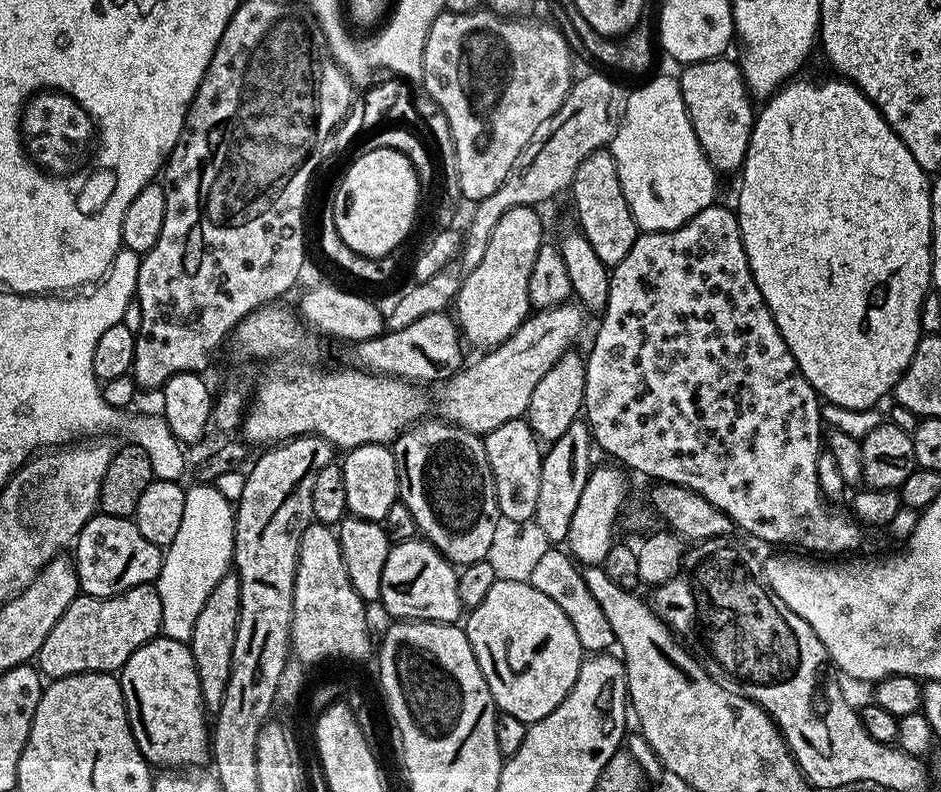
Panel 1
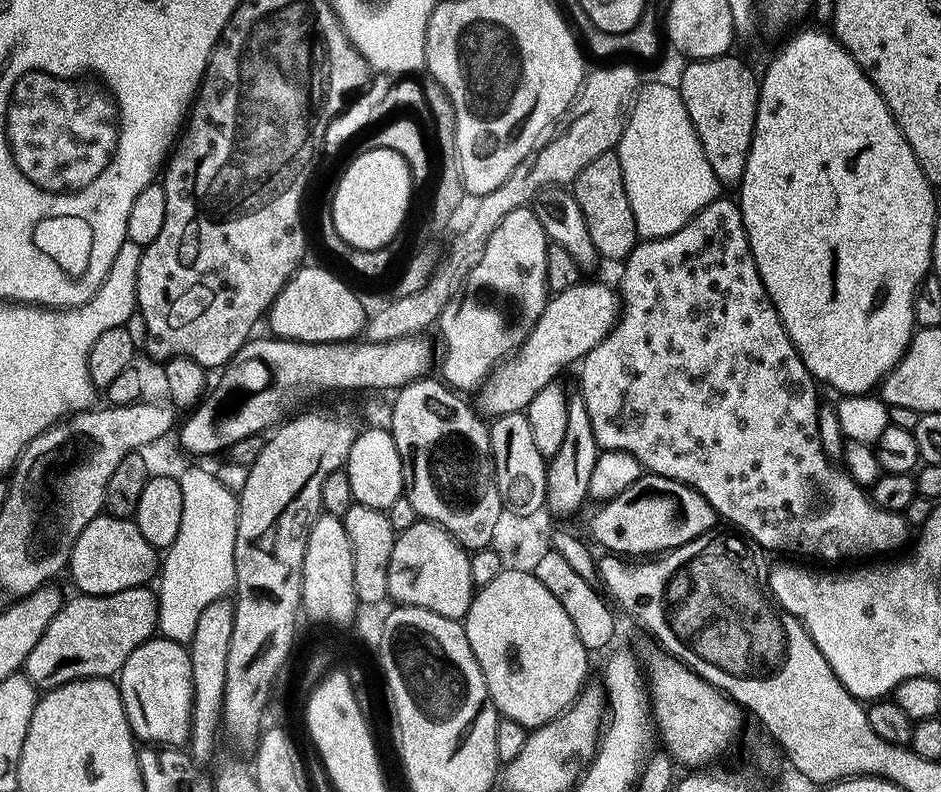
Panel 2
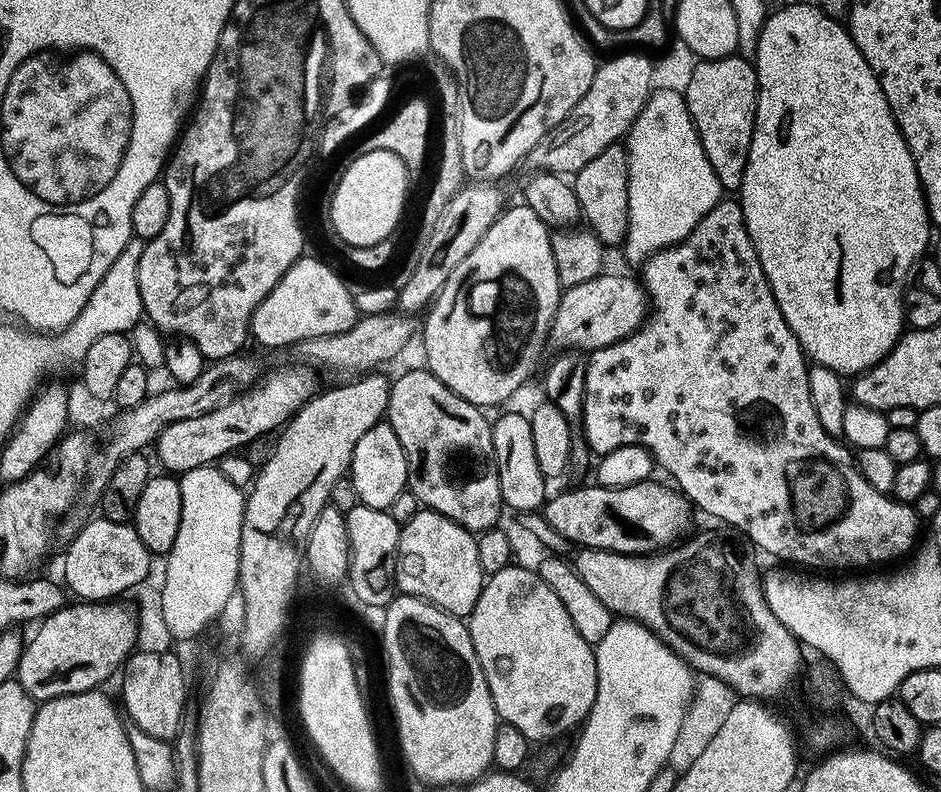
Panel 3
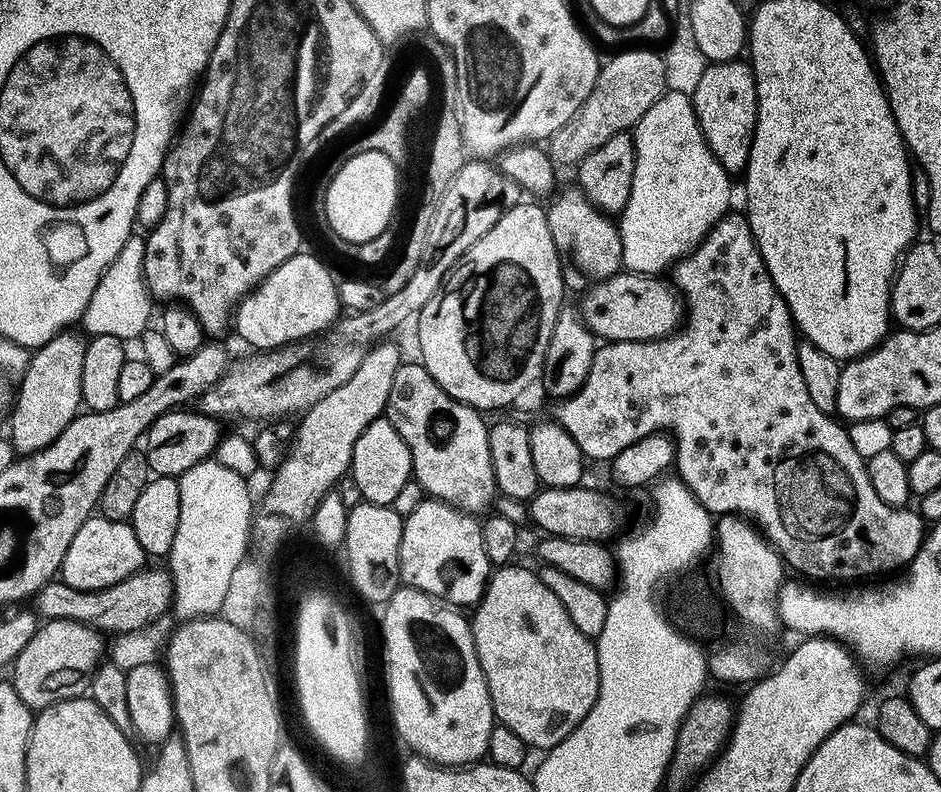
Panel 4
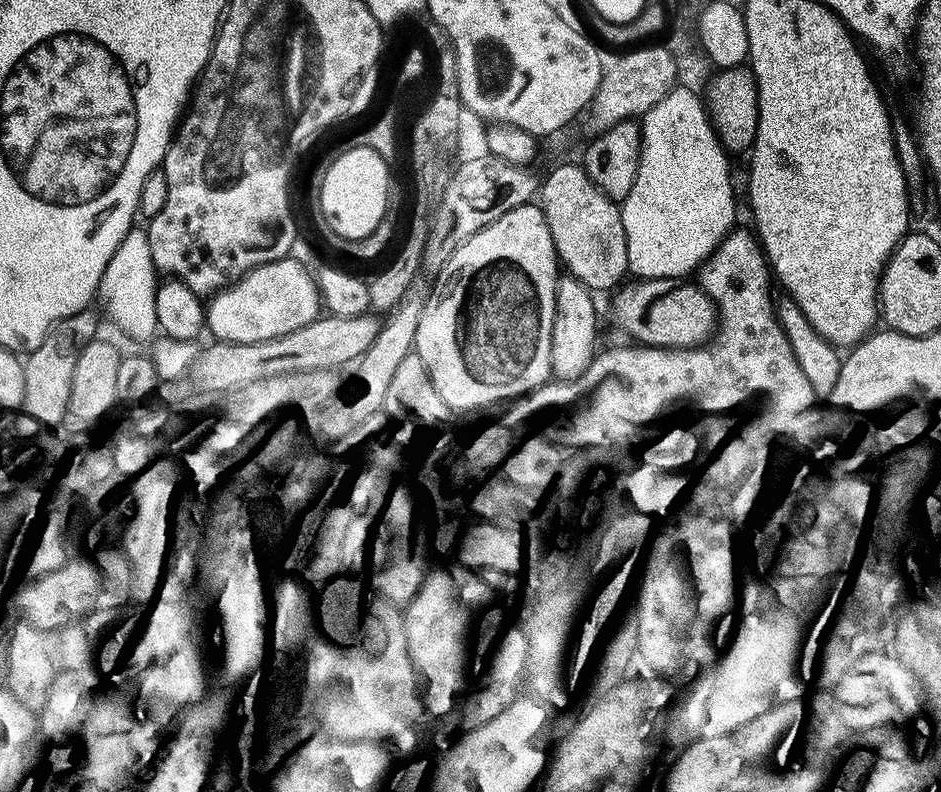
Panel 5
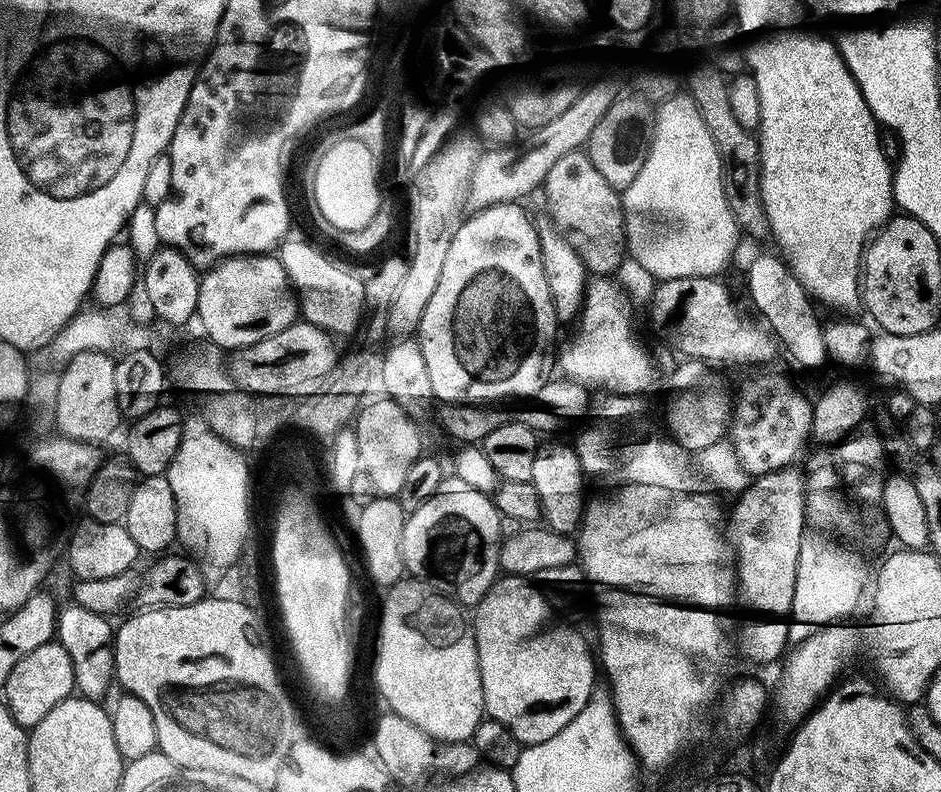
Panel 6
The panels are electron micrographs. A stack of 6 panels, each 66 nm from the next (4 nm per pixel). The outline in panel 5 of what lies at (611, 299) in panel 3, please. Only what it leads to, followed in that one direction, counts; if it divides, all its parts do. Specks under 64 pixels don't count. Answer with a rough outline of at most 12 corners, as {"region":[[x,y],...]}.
{"region":[[640,278],[613,322],[649,348],[695,348],[716,306],[688,278]]}

